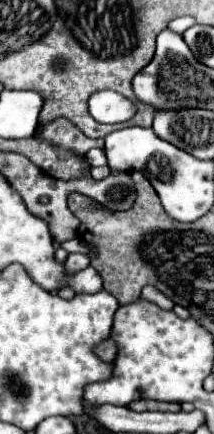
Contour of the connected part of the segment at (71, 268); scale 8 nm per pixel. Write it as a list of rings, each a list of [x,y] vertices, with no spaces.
[[[69,254],[69,258],[65,260],[65,268],[67,268],[69,274],[73,274],[73,272],[77,272],[77,270],[87,268],[89,262],[91,262],[91,260],[89,260],[89,256],[85,256],[85,254]]]

